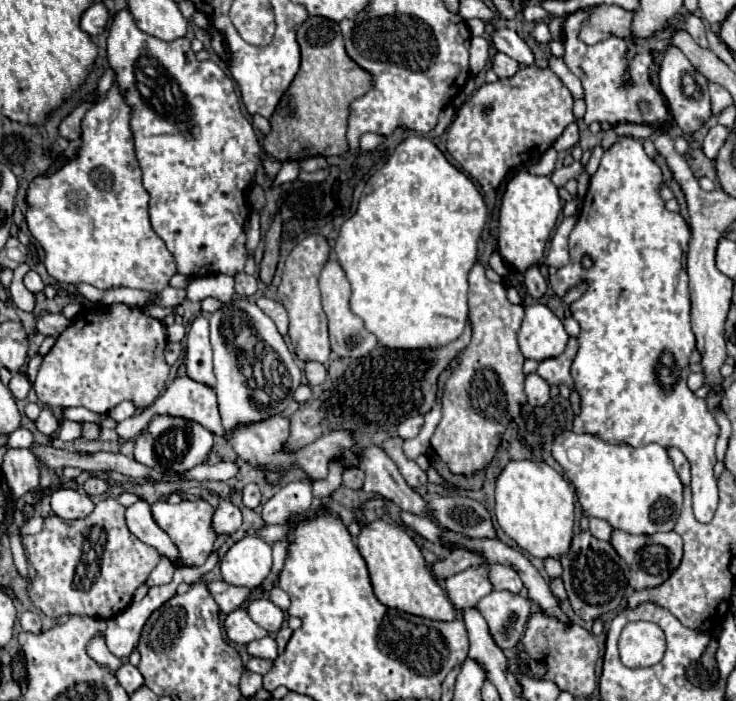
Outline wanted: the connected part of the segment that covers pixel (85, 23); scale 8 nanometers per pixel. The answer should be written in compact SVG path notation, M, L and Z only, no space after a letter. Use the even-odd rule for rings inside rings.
M92 4L84 14L82 14L82 20L80 20L80 26L84 32L88 32L90 36L96 36L100 34L106 24L110 20L110 12L104 4Z

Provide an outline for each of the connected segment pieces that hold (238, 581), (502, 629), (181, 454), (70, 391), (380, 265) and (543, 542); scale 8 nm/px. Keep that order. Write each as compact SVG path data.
M246 536L226 552L220 568L228 584L254 588L272 570L272 548L256 536Z
M492 590L478 602L478 610L484 614L494 642L502 650L512 650L522 638L524 626L530 616L530 602L520 594L508 590Z
M156 416L146 430L136 440L134 460L160 472L160 474L180 474L196 464L202 464L212 448L212 432L208 432L198 422L172 416Z
M112 304L104 308L86 310L70 322L70 326L58 336L52 350L44 356L34 382L36 396L46 406L82 406L98 414L108 414L124 400L132 400L138 410L144 410L162 394L170 374L170 366L164 360L166 342L166 326L160 320L148 316L142 308L132 308L128 304Z
M408 136L394 150L394 154L384 164L384 168L380 168L368 180L368 184L362 192L362 198L358 202L356 214L352 218L348 218L340 228L340 236L336 240L334 252L336 252L336 258L344 270L350 286L352 286L350 310L364 320L364 328L378 338L380 346L394 348L394 350L434 350L434 348L442 348L442 346L450 344L452 340L456 340L464 332L464 324L468 318L468 302L466 302L468 300L466 298L468 296L468 272L470 272L472 264L476 262L478 238L482 234L484 224L486 224L486 204L484 204L480 192L476 190L476 186L472 184L472 180L468 176L464 176L460 170L456 170L452 164L448 164L444 154L426 136Z
M518 460L510 462L496 480L496 518L500 528L520 548L536 558L560 558L572 546L574 492L570 484L548 464Z

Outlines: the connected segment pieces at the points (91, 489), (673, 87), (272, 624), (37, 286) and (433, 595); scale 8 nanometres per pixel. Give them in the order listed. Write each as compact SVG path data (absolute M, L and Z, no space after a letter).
M88 478L82 488L84 488L84 492L90 494L90 496L100 496L100 494L106 492L108 484L106 484L106 480L102 480L102 478Z
M674 46L668 48L660 66L660 92L668 102L672 118L686 136L696 134L704 126L704 122L714 116L708 94L708 80L700 72L696 72L696 68L688 62L688 58Z
M256 598L256 600L252 600L246 606L246 610L248 610L250 618L256 624L260 624L262 628L266 628L270 634L278 632L280 626L282 626L282 622L284 622L284 612L276 604L272 604L268 598Z
M32 270L24 276L24 284L26 284L26 288L28 288L30 292L40 292L40 290L44 288L44 284L42 284L40 276L38 276L36 272L32 272Z
M384 520L366 524L356 540L356 546L368 564L374 594L384 606L396 608L414 616L430 618L430 620L456 618L456 610L452 602L448 600L446 592L438 586L438 582L432 578L426 566L422 548L408 536L408 532L402 526L396 526Z

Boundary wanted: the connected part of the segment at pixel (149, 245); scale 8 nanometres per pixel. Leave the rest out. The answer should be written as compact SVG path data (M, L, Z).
M116 84L112 86L112 90L106 94L106 98L98 104L94 104L86 116L82 118L82 148L76 156L76 160L68 162L64 168L60 168L56 174L52 176L36 176L26 192L26 224L30 228L30 234L40 242L40 246L46 252L46 270L52 278L56 278L58 282L70 282L70 284L92 284L100 290L108 290L108 288L118 288L118 286L126 286L126 288L138 288L138 290L148 290L148 292L160 292L168 286L168 280L176 274L176 264L172 254L168 252L166 244L156 236L156 232L150 226L148 220L148 192L142 188L142 172L138 166L138 160L134 156L134 140L132 140L132 132L130 132L130 108L126 106L126 102L122 100L122 94L118 92Z

